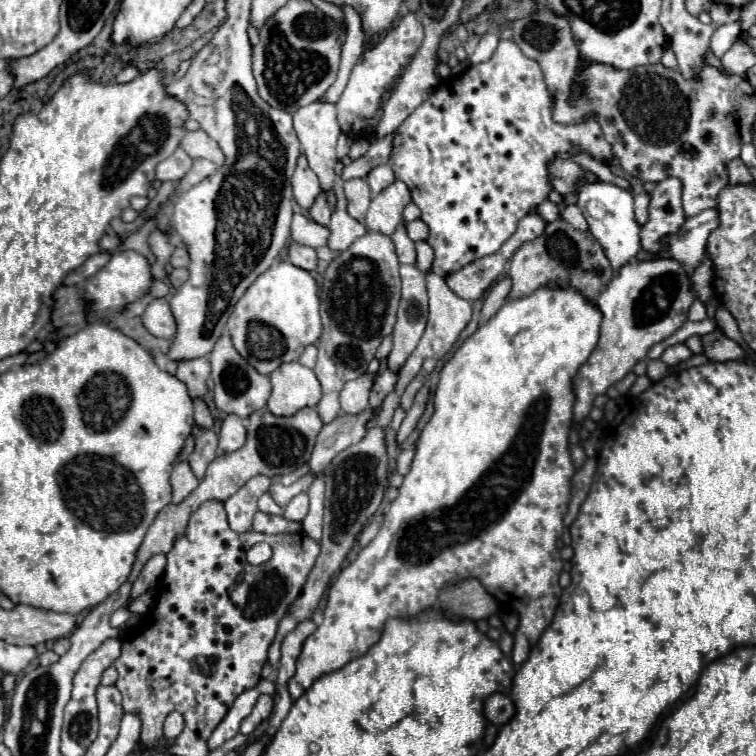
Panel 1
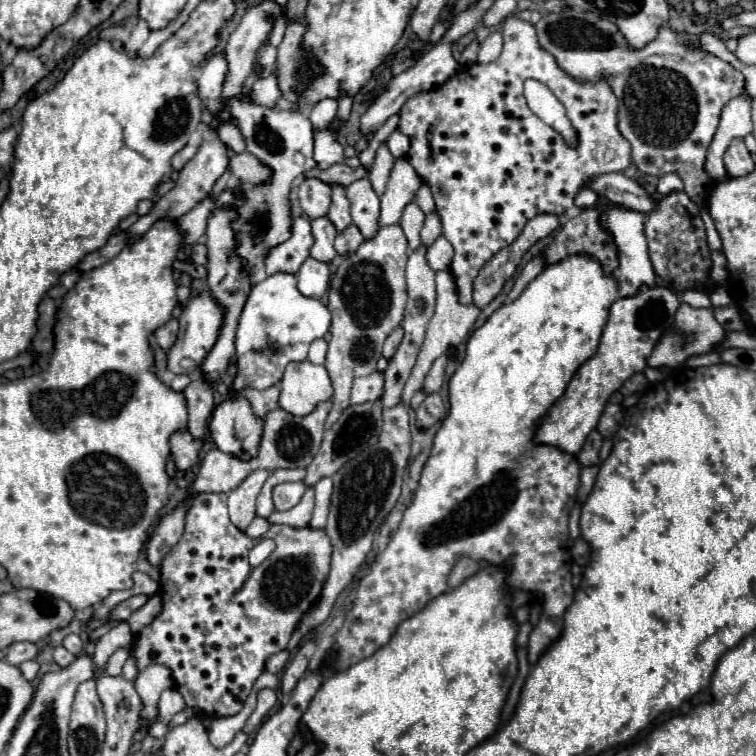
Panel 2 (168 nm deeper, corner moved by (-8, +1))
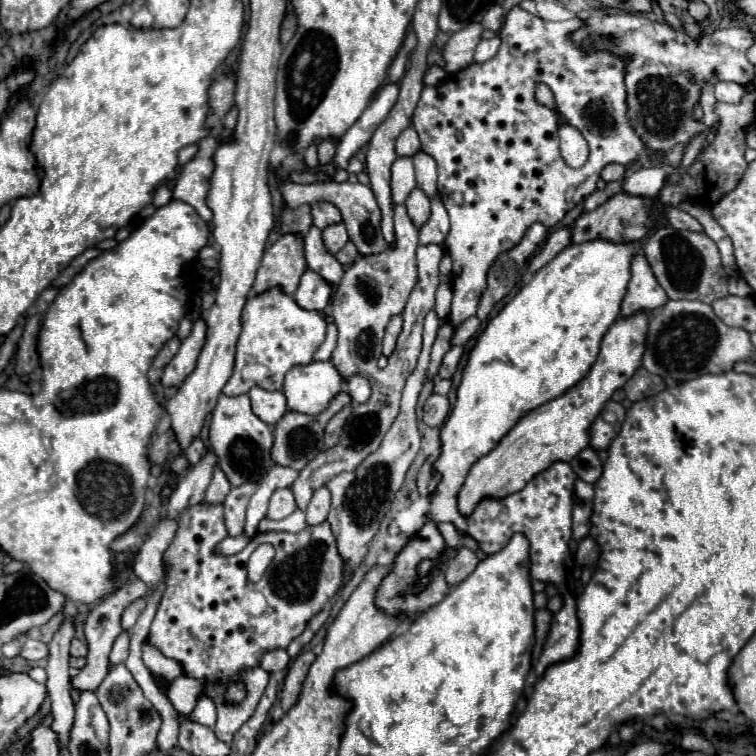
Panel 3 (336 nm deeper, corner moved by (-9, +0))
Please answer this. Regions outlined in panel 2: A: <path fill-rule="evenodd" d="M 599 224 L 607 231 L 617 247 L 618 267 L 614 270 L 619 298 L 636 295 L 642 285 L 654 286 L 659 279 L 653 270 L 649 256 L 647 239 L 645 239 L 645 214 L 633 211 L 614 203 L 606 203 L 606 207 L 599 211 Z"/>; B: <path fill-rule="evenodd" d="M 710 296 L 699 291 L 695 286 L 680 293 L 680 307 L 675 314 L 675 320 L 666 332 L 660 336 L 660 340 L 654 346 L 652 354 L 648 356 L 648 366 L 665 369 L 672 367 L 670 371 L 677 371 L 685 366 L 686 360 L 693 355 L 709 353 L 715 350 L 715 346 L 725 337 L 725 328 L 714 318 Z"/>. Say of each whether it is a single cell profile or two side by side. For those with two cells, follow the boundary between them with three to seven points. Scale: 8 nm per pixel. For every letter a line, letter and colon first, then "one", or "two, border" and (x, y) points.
A: one
B: two, border (681, 303), (686, 302), (695, 307), (711, 307)

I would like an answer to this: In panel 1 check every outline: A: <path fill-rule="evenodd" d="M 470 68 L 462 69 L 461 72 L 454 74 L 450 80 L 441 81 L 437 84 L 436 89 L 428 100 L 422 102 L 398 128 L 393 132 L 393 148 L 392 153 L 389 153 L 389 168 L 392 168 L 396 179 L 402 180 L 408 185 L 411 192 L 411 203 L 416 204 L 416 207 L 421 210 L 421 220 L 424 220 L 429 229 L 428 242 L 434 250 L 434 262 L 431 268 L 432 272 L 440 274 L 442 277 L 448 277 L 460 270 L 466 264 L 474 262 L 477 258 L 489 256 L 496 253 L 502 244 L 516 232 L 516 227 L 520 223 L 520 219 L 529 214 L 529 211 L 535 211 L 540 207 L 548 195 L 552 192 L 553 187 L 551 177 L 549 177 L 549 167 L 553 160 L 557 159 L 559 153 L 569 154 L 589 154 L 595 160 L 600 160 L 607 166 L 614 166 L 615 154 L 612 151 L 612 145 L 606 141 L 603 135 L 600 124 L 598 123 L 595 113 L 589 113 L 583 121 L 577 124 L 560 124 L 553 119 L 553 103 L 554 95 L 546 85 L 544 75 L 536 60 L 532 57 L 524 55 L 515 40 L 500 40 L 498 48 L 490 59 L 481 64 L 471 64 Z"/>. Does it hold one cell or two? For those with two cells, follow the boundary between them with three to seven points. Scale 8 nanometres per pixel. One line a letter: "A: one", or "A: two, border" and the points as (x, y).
A: one

